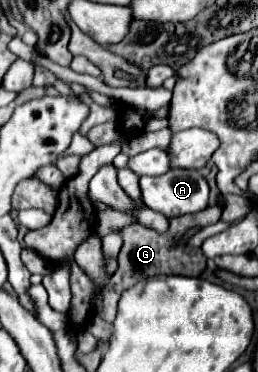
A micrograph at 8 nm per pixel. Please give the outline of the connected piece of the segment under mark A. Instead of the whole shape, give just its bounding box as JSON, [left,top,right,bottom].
[140,168,210,218]

